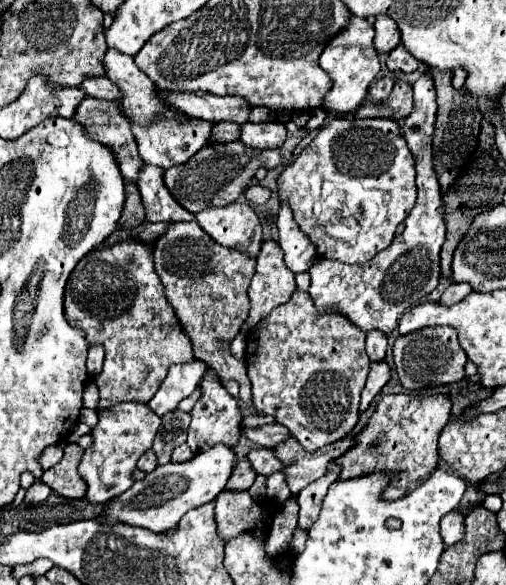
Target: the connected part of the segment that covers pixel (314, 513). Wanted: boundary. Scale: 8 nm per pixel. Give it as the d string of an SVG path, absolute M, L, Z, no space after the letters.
M329 462L327 464L327 472L311 482L309 486L305 486L299 494L297 494L297 504L299 504L299 524L303 528L311 528L313 522L319 518L321 512L321 504L325 498L325 492L329 488L329 484L333 484L341 474L341 466L337 462Z

